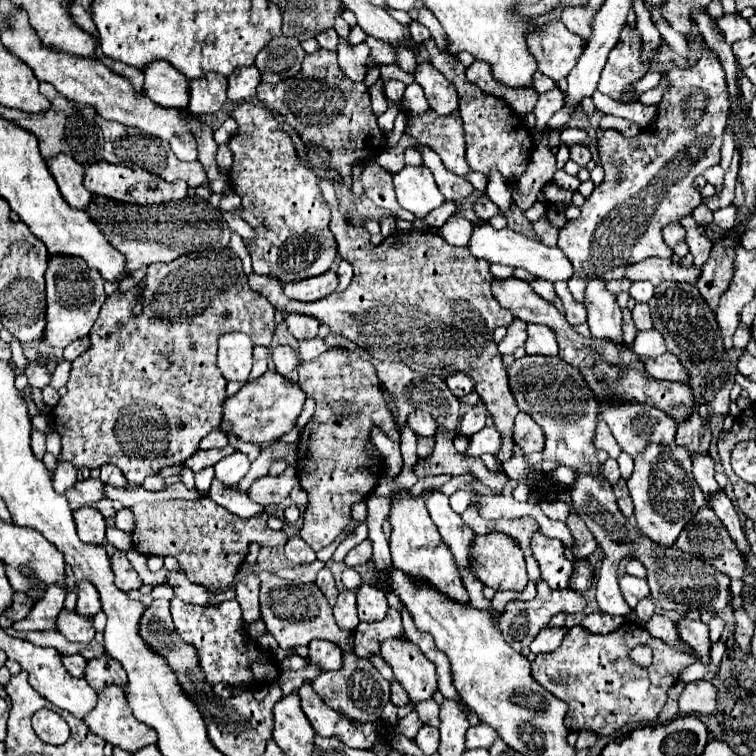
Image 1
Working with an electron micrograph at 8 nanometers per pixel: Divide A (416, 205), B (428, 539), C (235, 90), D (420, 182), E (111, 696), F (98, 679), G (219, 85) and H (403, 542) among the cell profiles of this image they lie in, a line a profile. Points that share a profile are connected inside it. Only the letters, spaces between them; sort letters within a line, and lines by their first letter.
A D
B H
C
E
F
G

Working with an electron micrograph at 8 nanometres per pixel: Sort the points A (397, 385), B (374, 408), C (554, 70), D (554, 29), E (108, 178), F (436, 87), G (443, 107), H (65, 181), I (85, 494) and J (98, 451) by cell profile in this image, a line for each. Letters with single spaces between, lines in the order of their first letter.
A
B
C D
E
F G
H
I
J

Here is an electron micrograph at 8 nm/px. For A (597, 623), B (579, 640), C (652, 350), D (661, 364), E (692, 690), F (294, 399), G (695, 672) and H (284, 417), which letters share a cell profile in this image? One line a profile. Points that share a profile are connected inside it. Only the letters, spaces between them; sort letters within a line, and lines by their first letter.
A
B
C
D
E
F H
G

